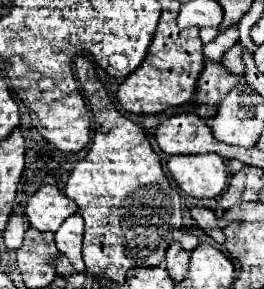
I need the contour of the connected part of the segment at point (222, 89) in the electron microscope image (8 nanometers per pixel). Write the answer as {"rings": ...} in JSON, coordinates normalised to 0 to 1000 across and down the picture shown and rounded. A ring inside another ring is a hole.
{"rings":[[[784,211],[777,239],[769,239],[761,266],[754,266],[754,287],[746,287],[746,336],[739,336],[739,349],[754,356],[754,370],[739,377],[739,391],[761,398],[761,405],[807,398],[822,363],[837,356],[837,343],[898,287],[928,287],[920,260],[883,260],[883,253],[852,246],[852,232],[837,218]]]}

